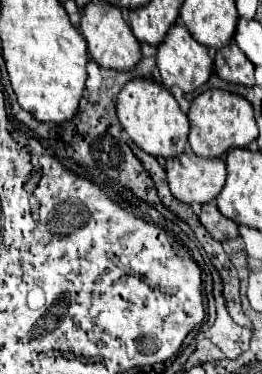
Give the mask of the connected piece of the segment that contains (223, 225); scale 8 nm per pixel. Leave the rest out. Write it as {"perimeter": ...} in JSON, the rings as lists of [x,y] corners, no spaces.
{"perimeter":[[[209,201],[209,205],[201,205],[201,215],[199,215],[203,227],[211,233],[213,239],[217,241],[225,241],[225,239],[233,239],[239,235],[237,231],[237,223],[229,221],[227,217],[221,215],[221,211],[217,209],[215,201]]]}

